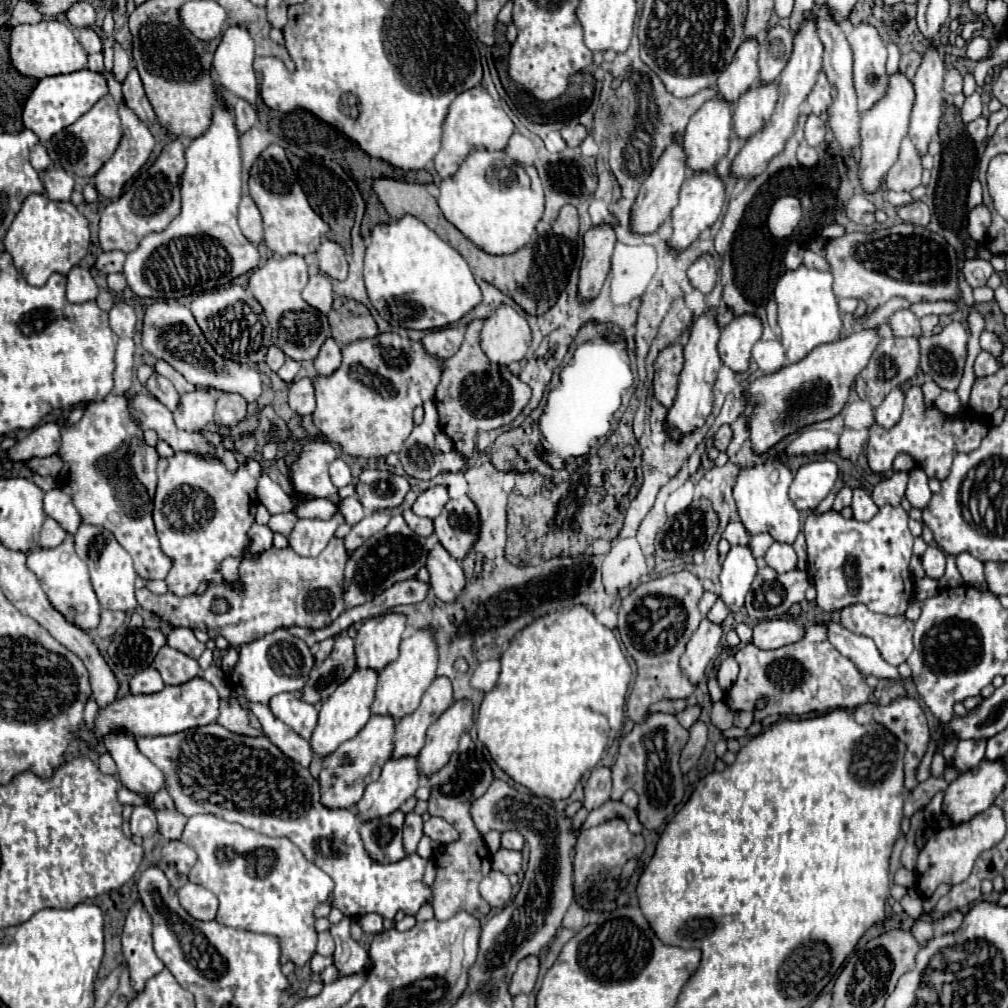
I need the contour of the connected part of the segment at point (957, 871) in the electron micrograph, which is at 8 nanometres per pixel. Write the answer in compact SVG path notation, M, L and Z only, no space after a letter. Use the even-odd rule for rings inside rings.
M991 806L987 812L981 812L979 820L969 820L937 830L921 848L917 860L917 888L921 896L929 898L941 882L947 884L963 882L971 874L975 858L983 850L989 850L995 844L999 844L1003 836L1005 836L1005 820L1003 820L1003 812L997 806Z

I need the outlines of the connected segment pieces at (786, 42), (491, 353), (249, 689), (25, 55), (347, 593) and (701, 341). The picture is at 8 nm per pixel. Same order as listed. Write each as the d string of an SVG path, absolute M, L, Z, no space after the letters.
M775 26L767 32L759 50L759 82L773 84L793 52L793 32Z
M501 304L493 316L485 320L481 330L481 348L495 364L519 362L531 344L531 328L523 314Z
M279 628L239 648L239 660L231 674L231 686L247 702L267 704L269 698L279 692L299 692L313 664L315 660L307 644L301 638L295 638L293 634L289 634L289 630Z
M41 20L39 24L21 24L11 30L9 42L11 64L31 78L45 78L57 74L71 74L87 68L87 52L77 42L71 28L59 20Z
M393 514L389 524L381 532L377 532L377 536L365 540L365 544L351 554L345 566L345 588L343 588L345 608L355 608L359 604L365 604L373 600L373 596L391 588L393 584L413 578L419 572L419 568L425 566L425 558L427 558L425 538L417 536L405 524L401 514Z
M709 310L705 316L701 316L691 324L691 336L689 342L685 344L685 366L679 376L677 396L673 406L667 410L665 418L665 432L671 440L681 440L687 434L695 432L697 428L701 428L713 410L713 384L721 368L721 360L717 354L717 340L719 340L719 326L715 322L713 310Z

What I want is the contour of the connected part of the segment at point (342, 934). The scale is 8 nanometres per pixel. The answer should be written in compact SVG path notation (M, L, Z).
M343 918L339 924L331 926L331 936L335 940L335 966L339 970L339 976L353 976L367 972L371 968L371 958L365 948L361 948L351 936L349 936L349 918Z

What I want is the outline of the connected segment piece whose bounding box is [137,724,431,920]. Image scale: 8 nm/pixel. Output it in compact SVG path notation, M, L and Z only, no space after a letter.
M207 724L193 728L191 740L189 732L179 732L169 736L145 736L137 740L137 746L165 774L167 792L171 794L181 814L215 814L227 822L237 822L267 836L285 836L301 848L307 860L311 860L325 874L329 874L335 882L333 900L327 904L319 904L313 912L315 918L327 918L331 908L339 908L349 918L359 918L363 914L377 912L383 918L393 920L399 910L403 910L405 914L417 914L417 910L431 900L431 888L423 884L423 872L427 862L417 854L409 854L401 862L387 866L373 862L363 848L359 836L359 820L353 816L353 812L341 808L325 808L319 802L319 784L309 774L309 770L287 758L277 746L269 742L267 736L249 738L225 730L221 724Z

